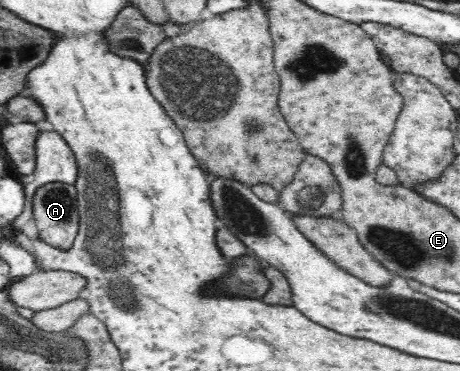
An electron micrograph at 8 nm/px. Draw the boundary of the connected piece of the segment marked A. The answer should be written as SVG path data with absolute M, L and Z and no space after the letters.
M47 183L47 185L43 185L35 191L31 205L33 205L33 219L35 219L39 238L43 239L45 244L49 244L49 246L61 251L71 249L74 239L78 235L80 221L78 190L75 184Z

